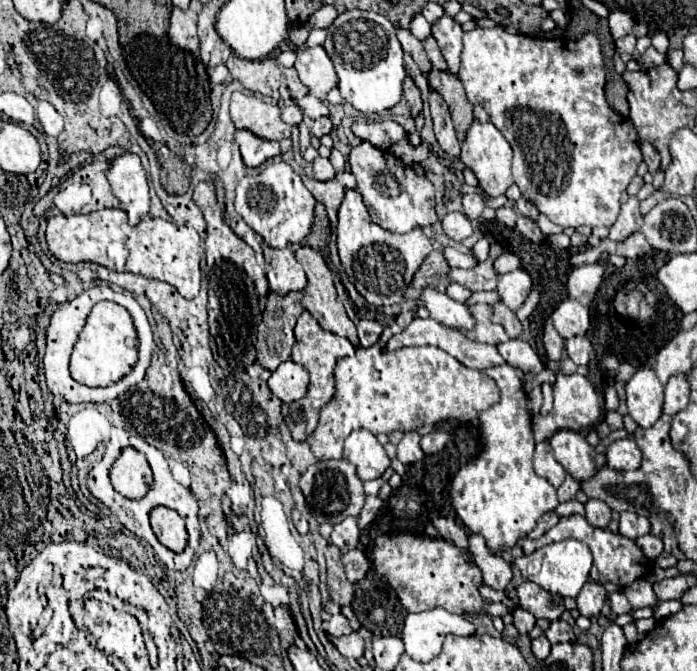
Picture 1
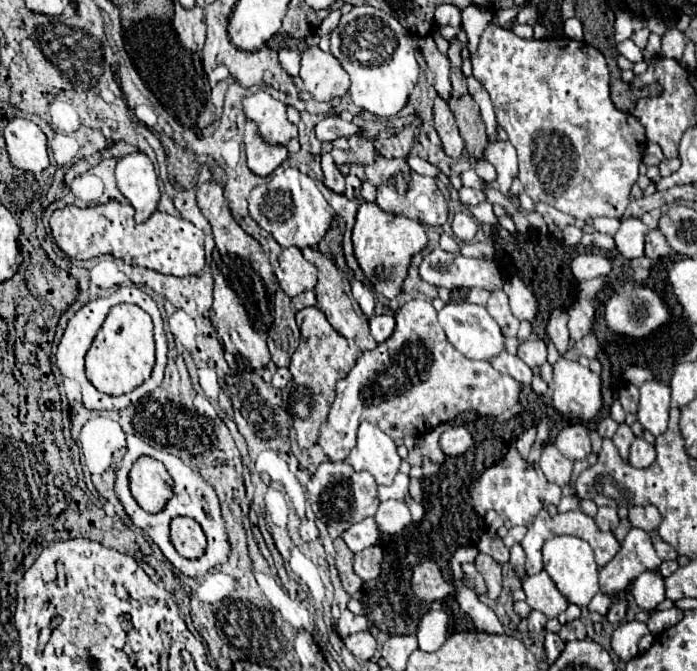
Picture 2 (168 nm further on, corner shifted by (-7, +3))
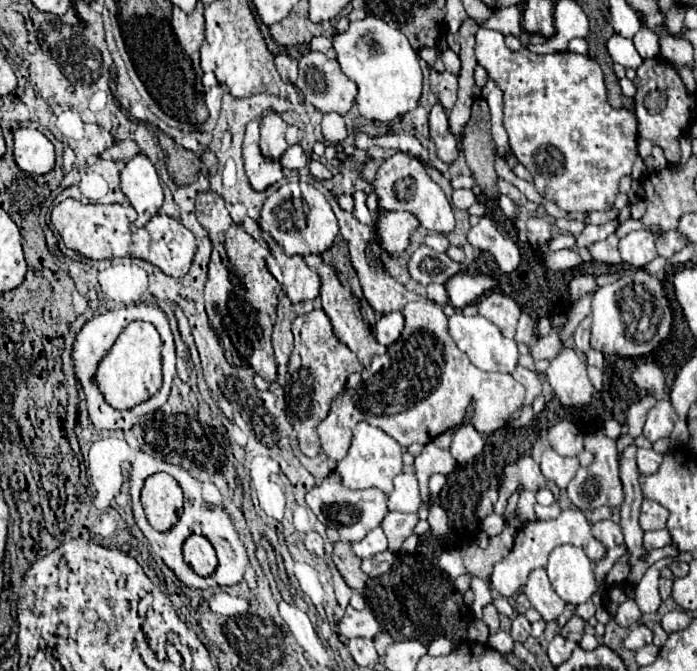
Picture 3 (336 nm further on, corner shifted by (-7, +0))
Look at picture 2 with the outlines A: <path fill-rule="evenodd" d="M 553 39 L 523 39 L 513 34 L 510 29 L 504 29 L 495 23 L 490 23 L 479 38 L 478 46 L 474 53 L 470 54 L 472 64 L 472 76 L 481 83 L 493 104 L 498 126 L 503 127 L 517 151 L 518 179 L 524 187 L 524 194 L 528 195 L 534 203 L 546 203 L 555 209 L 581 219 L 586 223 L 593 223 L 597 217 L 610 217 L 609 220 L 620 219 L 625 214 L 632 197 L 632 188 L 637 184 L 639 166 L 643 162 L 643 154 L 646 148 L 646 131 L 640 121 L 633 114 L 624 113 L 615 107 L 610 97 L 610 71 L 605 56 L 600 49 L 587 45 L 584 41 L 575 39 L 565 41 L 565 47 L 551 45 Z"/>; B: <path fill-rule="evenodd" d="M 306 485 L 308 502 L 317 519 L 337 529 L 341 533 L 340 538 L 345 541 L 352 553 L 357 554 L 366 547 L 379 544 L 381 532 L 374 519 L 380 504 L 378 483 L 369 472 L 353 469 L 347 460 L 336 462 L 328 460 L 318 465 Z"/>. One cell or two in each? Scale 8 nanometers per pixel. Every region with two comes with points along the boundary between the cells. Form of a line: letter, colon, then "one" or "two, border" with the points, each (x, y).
A: one
B: two, border (373, 516), (367, 516), (354, 522), (342, 534)

